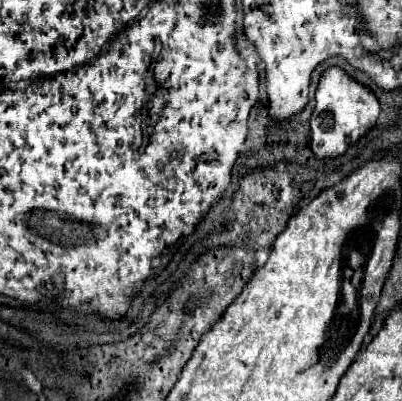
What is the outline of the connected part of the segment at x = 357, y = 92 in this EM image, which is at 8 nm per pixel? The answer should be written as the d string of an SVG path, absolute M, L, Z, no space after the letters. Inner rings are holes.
M331 66L321 74L317 86L317 104L311 114L311 148L317 158L341 156L355 140L361 138L379 116L379 100L375 92L349 76L343 68Z

